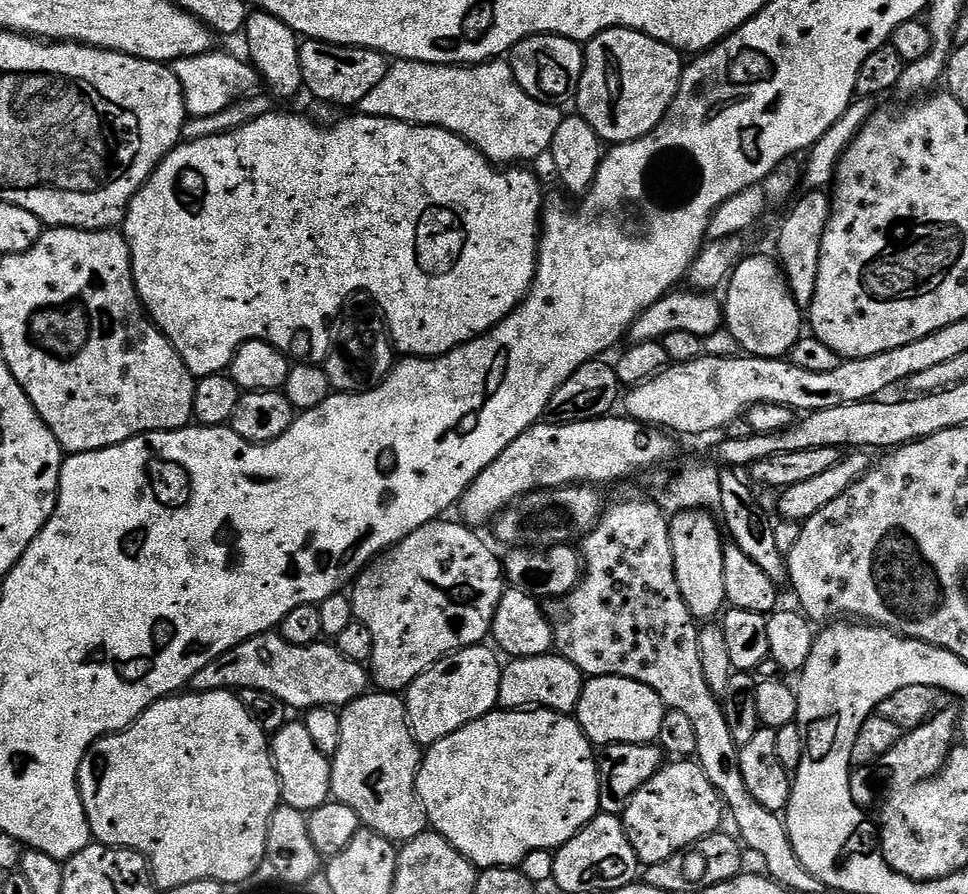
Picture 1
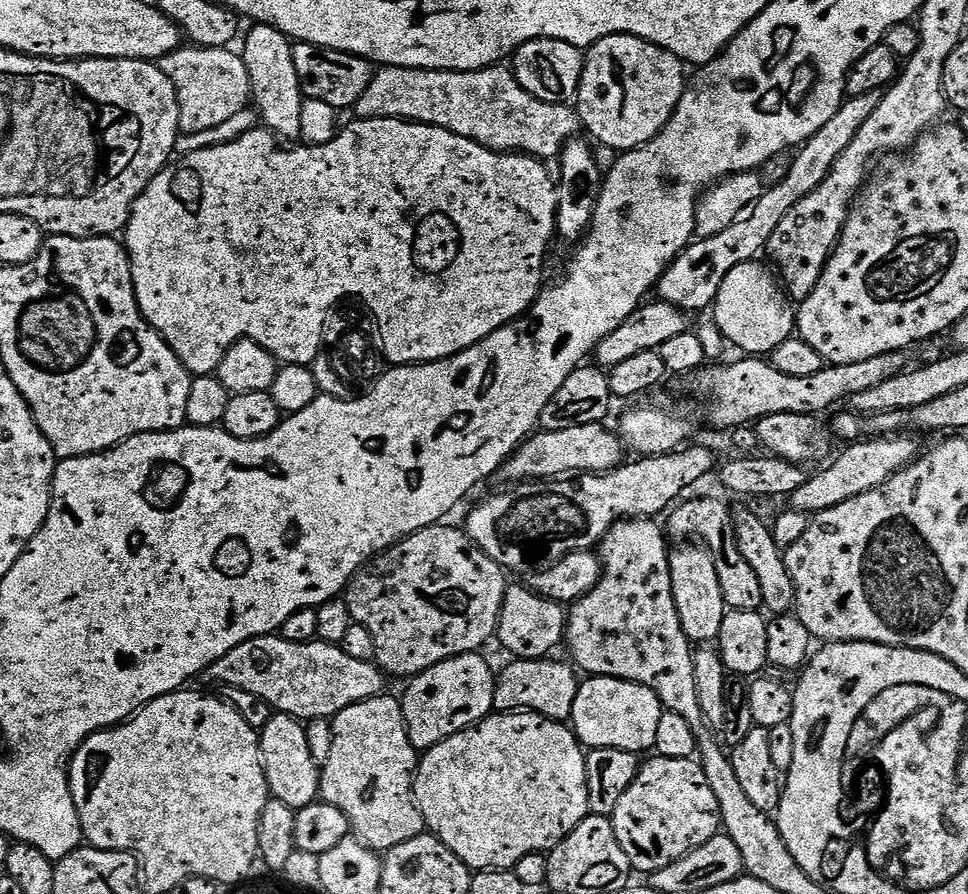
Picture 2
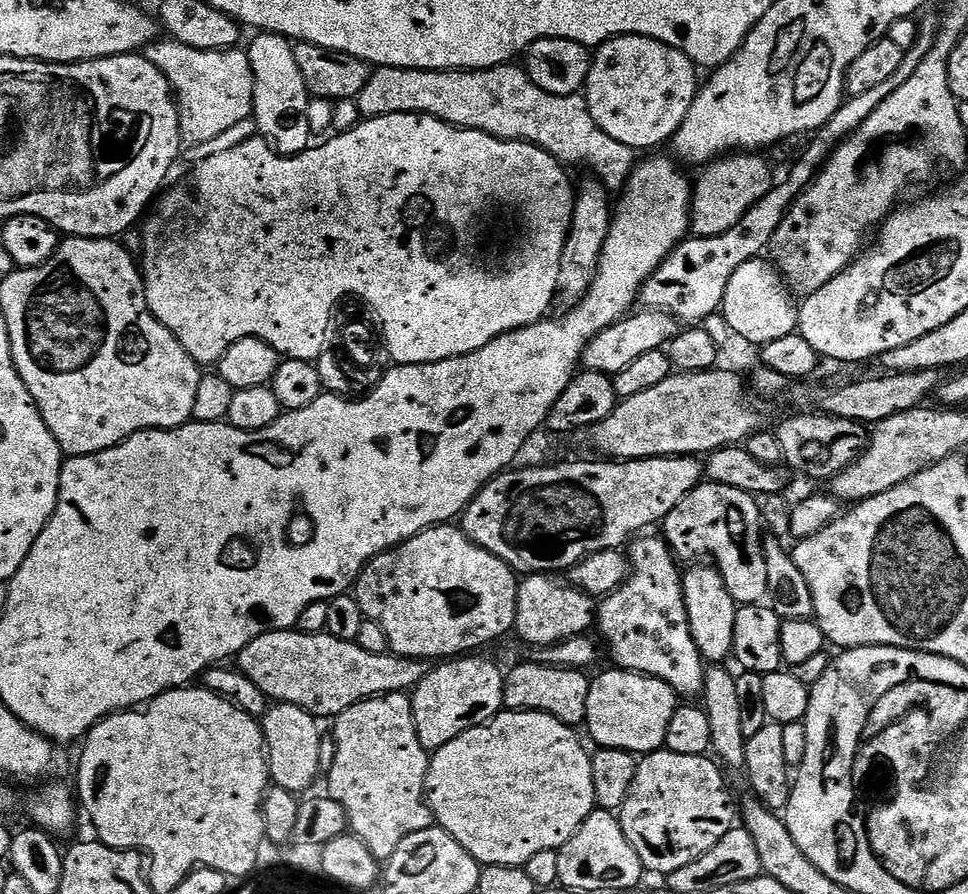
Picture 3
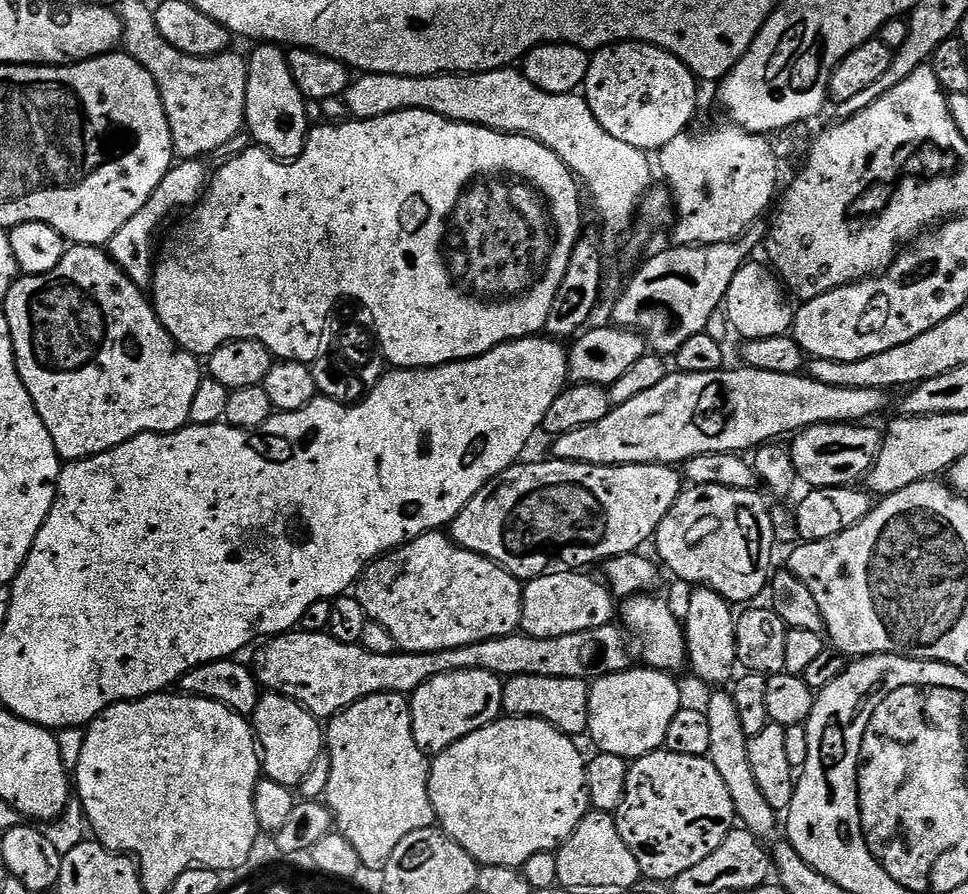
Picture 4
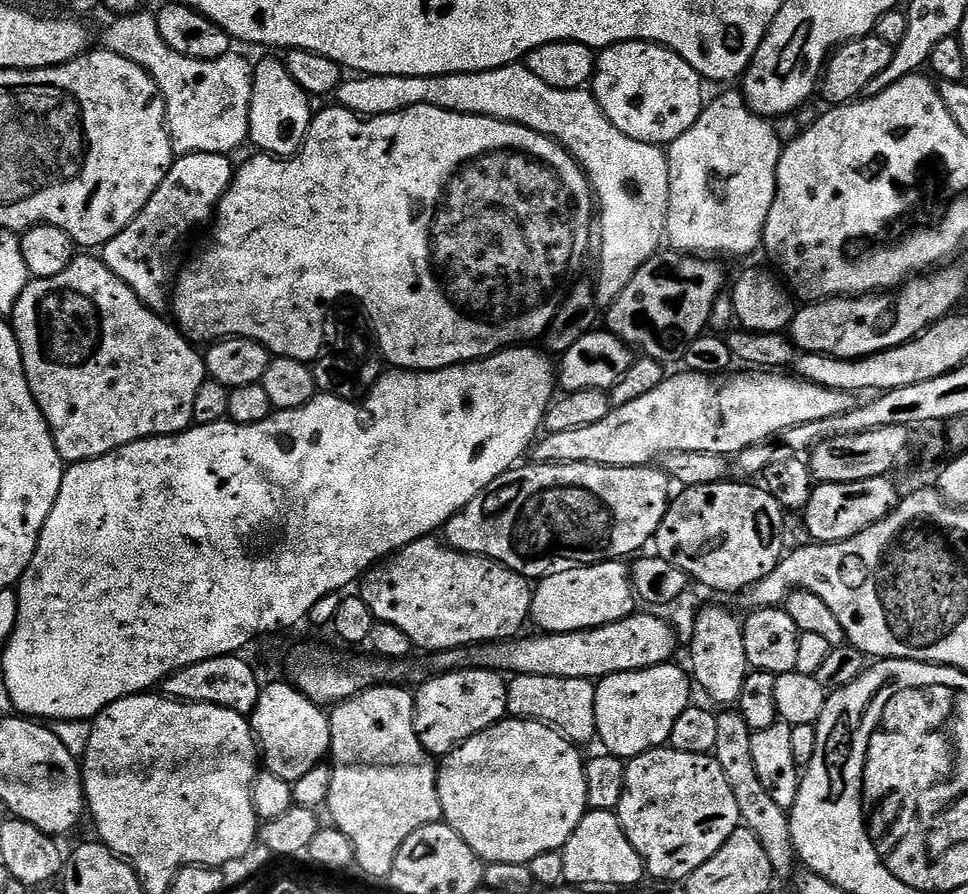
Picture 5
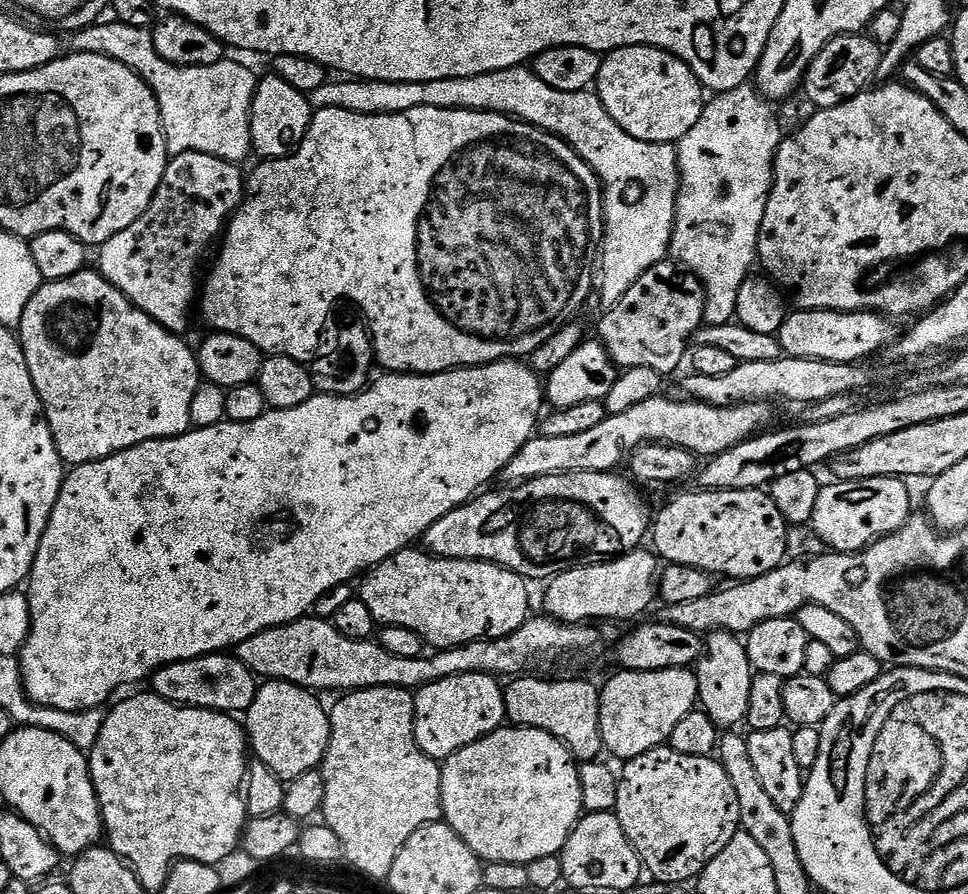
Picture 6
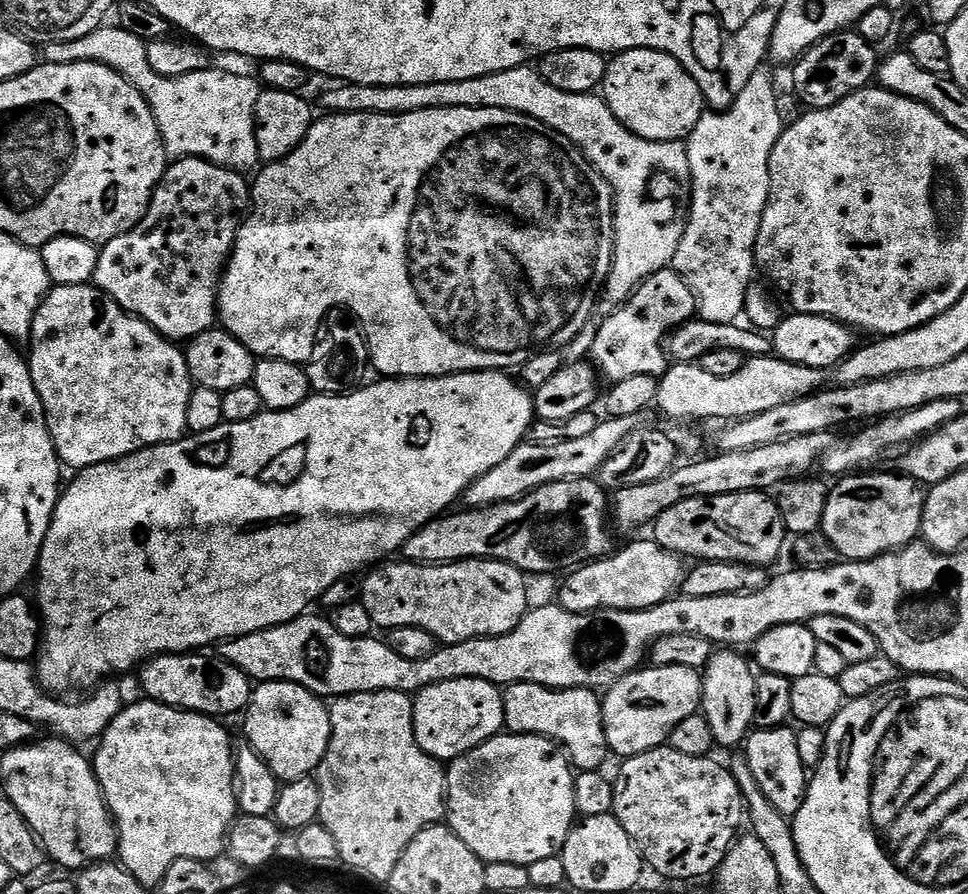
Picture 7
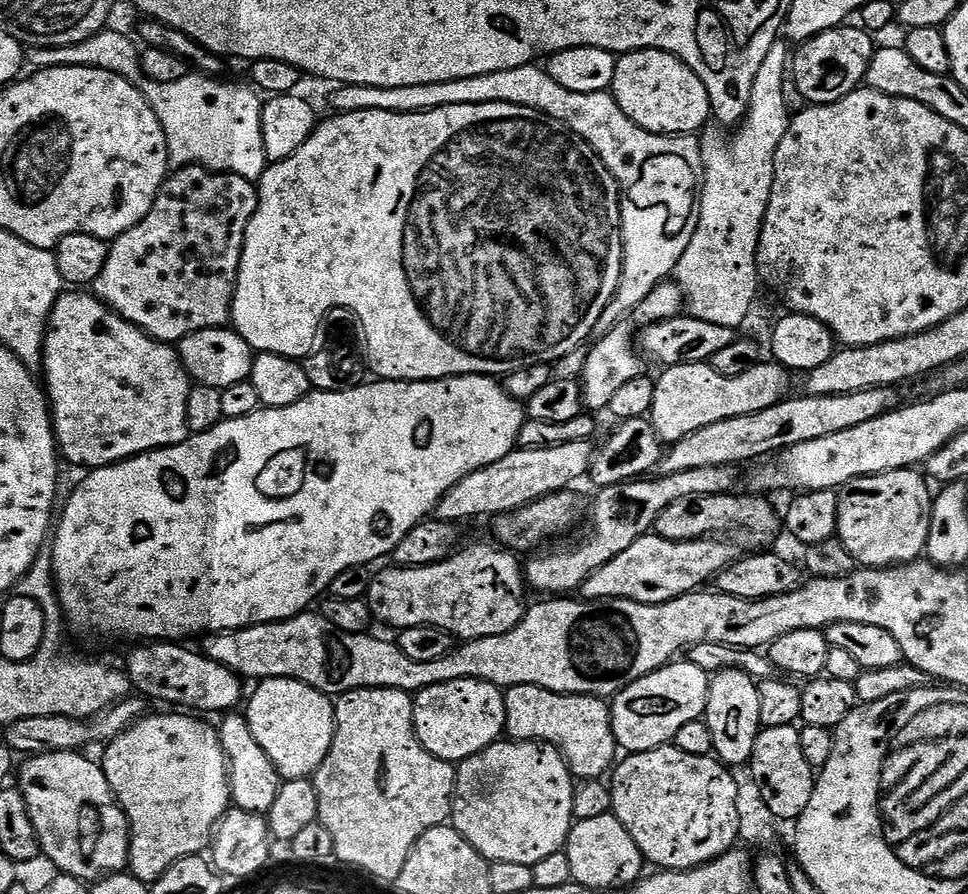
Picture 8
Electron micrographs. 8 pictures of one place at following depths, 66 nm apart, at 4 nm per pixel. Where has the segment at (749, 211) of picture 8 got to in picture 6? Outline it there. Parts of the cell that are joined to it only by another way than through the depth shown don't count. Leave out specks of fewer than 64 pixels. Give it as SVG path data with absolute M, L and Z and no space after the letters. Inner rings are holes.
M752 82L738 86L729 92L721 92L713 95L711 99L705 103L704 109L702 110L702 118L698 118L698 122L694 122L694 130L690 130L690 134L686 134L678 142L678 155L680 157L680 196L676 200L676 228L672 231L672 246L670 252L683 267L692 271L704 286L704 295L706 297L704 301L705 325L733 323L736 315L736 307L738 306L738 290L742 290L742 282L748 279L758 260L756 243L760 237L762 218L766 214L768 195L772 192L772 167L776 165L776 151L780 149L780 141L782 139L780 124L776 121L776 112L771 107L775 108L760 92L760 89L756 87L755 83Z

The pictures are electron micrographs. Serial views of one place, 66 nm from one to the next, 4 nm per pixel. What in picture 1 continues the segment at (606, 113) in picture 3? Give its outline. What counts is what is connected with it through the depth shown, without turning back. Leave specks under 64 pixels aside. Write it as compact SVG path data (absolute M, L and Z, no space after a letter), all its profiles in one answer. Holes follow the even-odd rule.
M611 28L605 32L600 32L593 40L587 41L584 48L584 69L582 70L582 78L580 84L576 88L574 104L577 104L579 115L583 116L586 122L590 122L590 126L594 126L594 130L600 135L601 141L607 142L609 145L625 144L631 140L641 140L644 136L649 136L651 132L663 122L668 108L674 102L674 98L678 94L678 86L680 79L686 67L685 61L682 59L681 53L672 48L668 44L658 42L654 38L650 38L641 32L635 32L632 28Z

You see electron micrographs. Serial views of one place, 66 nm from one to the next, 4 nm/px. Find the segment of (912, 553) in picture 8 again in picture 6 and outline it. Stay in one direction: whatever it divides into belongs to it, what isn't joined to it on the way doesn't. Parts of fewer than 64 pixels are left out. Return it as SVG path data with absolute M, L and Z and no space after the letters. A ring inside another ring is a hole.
M901 477L836 480L831 483L821 487L810 521L831 551L860 552L873 541L897 532L912 515L910 490Z

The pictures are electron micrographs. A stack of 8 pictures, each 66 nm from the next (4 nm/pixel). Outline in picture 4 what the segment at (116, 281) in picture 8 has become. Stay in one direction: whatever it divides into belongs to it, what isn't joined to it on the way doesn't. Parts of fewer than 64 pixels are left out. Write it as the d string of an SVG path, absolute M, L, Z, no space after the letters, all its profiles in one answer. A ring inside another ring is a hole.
M184 158L173 163L166 178L162 178L162 182L158 182L158 190L154 190L154 194L150 194L146 206L142 206L142 210L138 210L138 214L134 214L134 218L130 218L130 222L126 222L126 226L122 226L122 230L118 230L118 234L114 234L114 238L107 244L106 251L112 261L139 288L147 289L151 285L154 261L158 256L156 231L163 226L164 219L174 215L179 208L188 210L200 203L200 198L204 195L204 189L208 187L210 179L209 169L204 169L204 163L205 161L200 158Z

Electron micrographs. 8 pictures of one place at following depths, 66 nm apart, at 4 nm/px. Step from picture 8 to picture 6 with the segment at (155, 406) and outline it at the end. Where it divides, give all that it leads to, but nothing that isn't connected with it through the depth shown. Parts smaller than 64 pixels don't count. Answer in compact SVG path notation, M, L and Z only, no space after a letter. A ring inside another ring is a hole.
M85 270L70 278L41 283L34 298L30 298L30 306L26 306L26 314L22 314L18 339L24 348L26 366L30 366L30 378L34 382L34 390L38 390L38 398L44 404L44 417L47 418L52 431L54 446L65 465L89 464L95 460L112 456L116 452L138 446L142 442L167 440L170 436L180 436L192 428L190 402L194 398L194 390L198 390L202 382L197 353L184 341L184 338L175 332L166 331L162 325L154 322L154 318L150 318L142 310L135 308L122 294L122 290L115 288L108 279L100 275L99 271Z

